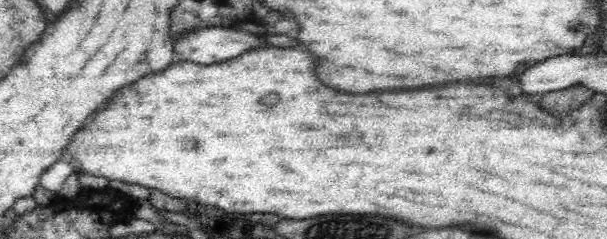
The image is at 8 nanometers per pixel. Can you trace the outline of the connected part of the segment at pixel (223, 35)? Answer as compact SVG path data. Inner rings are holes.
M206 26L190 30L173 40L177 59L198 64L216 64L240 56L252 48L262 48L264 41L249 32L236 31L222 26Z

